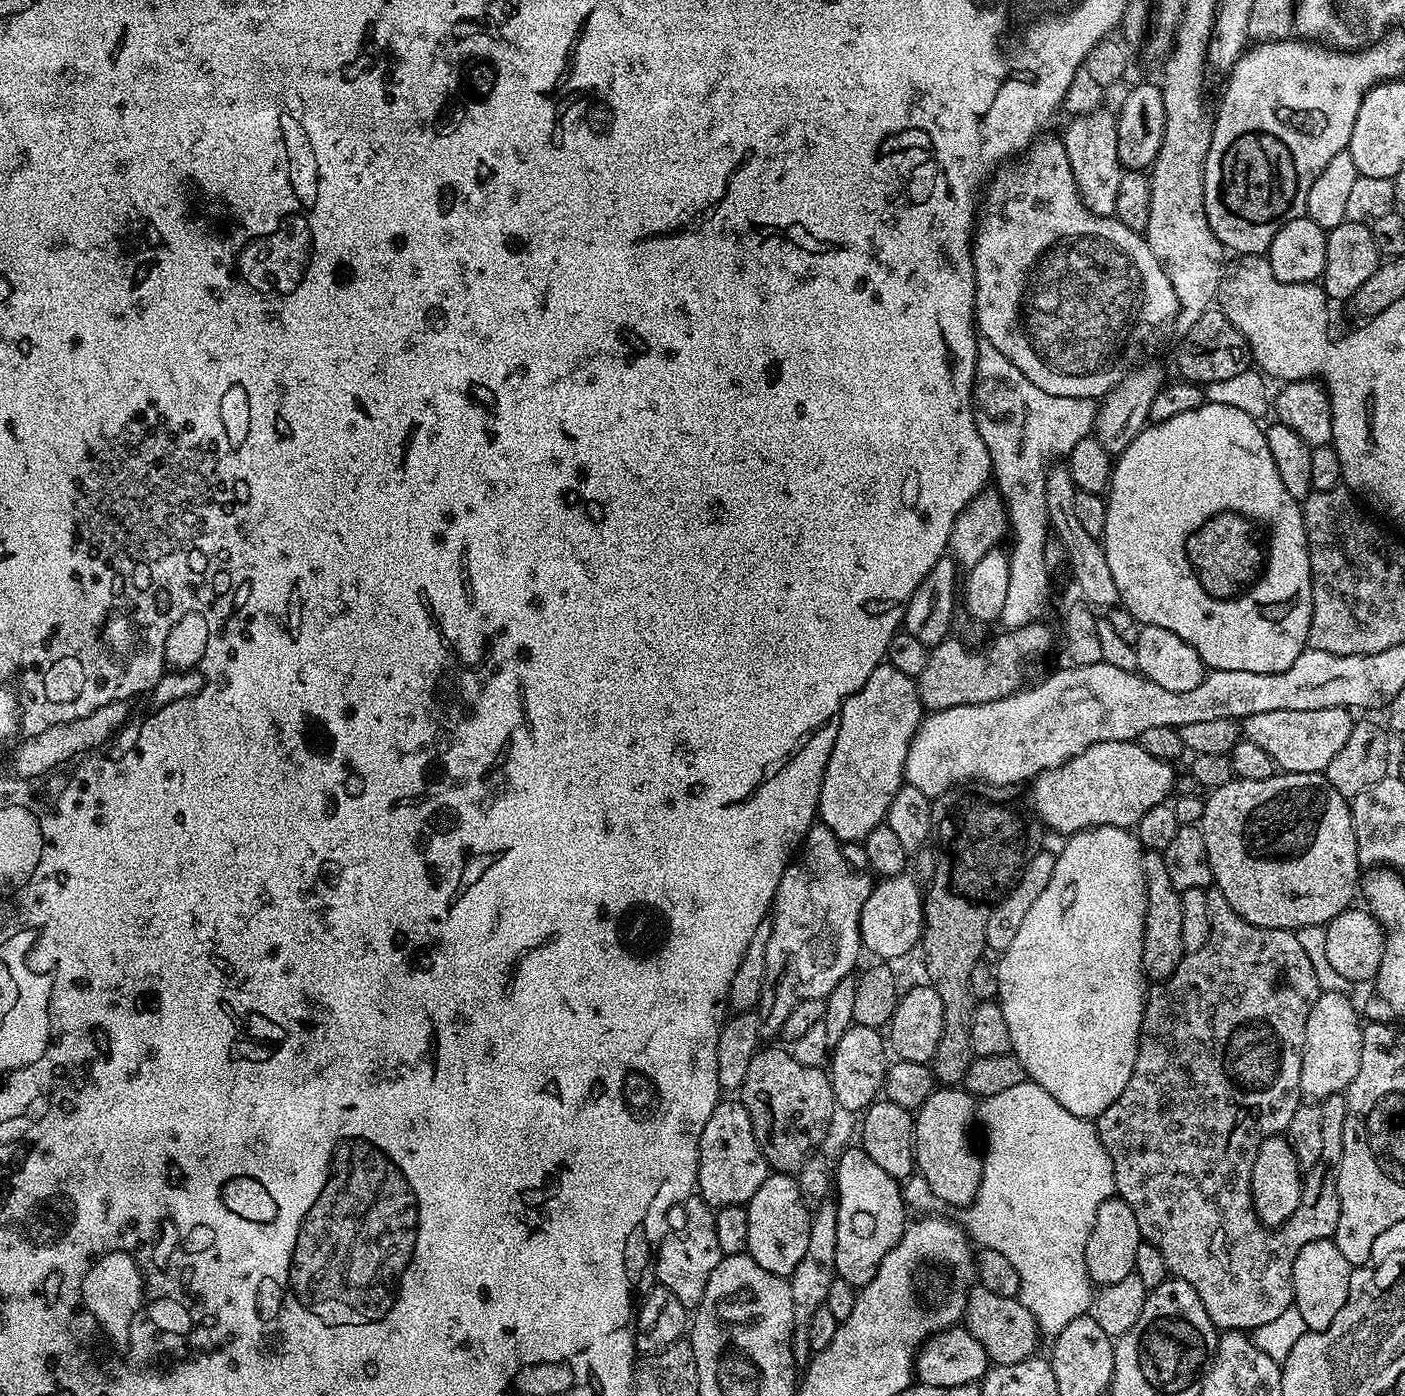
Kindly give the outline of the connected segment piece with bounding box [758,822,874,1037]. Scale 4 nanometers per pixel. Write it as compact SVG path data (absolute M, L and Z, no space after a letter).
M813 823L807 834L804 835L804 842L798 849L798 855L788 865L788 869L782 874L782 880L778 882L776 897L772 900L770 909L770 931L768 933L768 945L766 946L766 982L764 983L764 989L760 995L760 1003L758 1005L758 1015L762 1021L762 1032L765 1037L772 1035L775 1037L779 1033L780 1027L786 1022L786 1018L790 1014L790 1010L794 1010L794 1006L798 1006L804 1000L823 1000L825 996L828 996L830 990L834 990L834 986L838 986L838 982L842 982L842 978L849 976L853 971L852 967L856 964L856 959L862 956L860 915L862 914L863 904L872 892L874 880L867 871L857 870L849 866L846 858L842 858L840 846L841 841L837 840L834 833L825 824Z

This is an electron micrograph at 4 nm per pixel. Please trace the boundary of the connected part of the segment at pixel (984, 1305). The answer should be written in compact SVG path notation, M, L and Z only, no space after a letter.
M979 1286L971 1289L962 1324L970 1334L974 1334L974 1338L978 1338L978 1342L982 1342L993 1365L1033 1359L1037 1355L1036 1343L1042 1340L1034 1314L1030 1314L1016 1296L1003 1296Z

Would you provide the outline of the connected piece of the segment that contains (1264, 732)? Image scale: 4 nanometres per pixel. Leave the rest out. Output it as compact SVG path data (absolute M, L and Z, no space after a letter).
M1347 708L1326 710L1270 710L1267 714L1247 716L1242 722L1243 739L1262 746L1280 772L1325 773L1334 756L1346 745L1354 725Z

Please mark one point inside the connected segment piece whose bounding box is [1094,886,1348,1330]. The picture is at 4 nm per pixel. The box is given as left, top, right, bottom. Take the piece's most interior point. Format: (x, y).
(1218, 1071)

